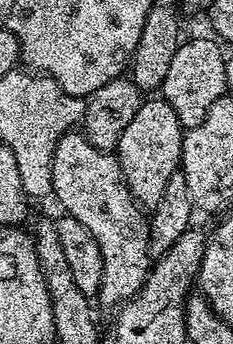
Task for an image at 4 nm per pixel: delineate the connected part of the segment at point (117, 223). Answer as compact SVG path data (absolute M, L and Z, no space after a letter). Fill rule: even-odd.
M71 132L56 144L56 152L52 156L52 188L53 197L63 206L65 213L71 218L80 220L88 232L92 232L92 240L100 244L100 256L104 260L102 283L96 295L102 306L121 307L137 296L140 288L150 275L152 255L150 253L150 220L147 211L139 206L132 196L128 184L124 180L124 172L118 163L117 153L96 148L86 138L85 133Z

